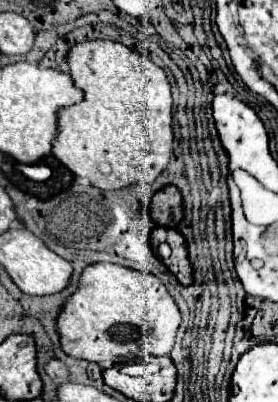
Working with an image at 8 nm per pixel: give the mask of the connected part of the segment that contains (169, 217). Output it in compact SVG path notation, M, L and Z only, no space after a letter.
M165 186L153 196L151 206L151 218L157 226L165 228L179 228L183 220L183 196L179 188Z

